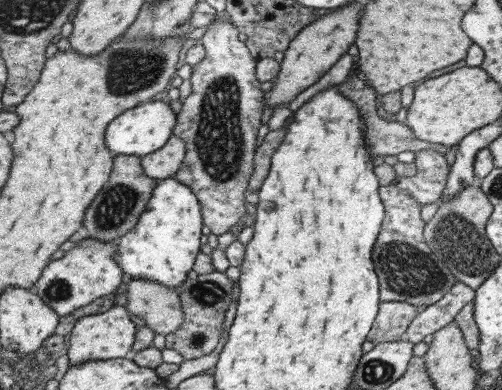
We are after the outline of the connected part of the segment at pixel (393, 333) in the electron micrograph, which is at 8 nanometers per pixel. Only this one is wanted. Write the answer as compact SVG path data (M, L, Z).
M380 302L379 311L367 340L378 344L405 338L407 328L417 315L417 307L406 302Z

